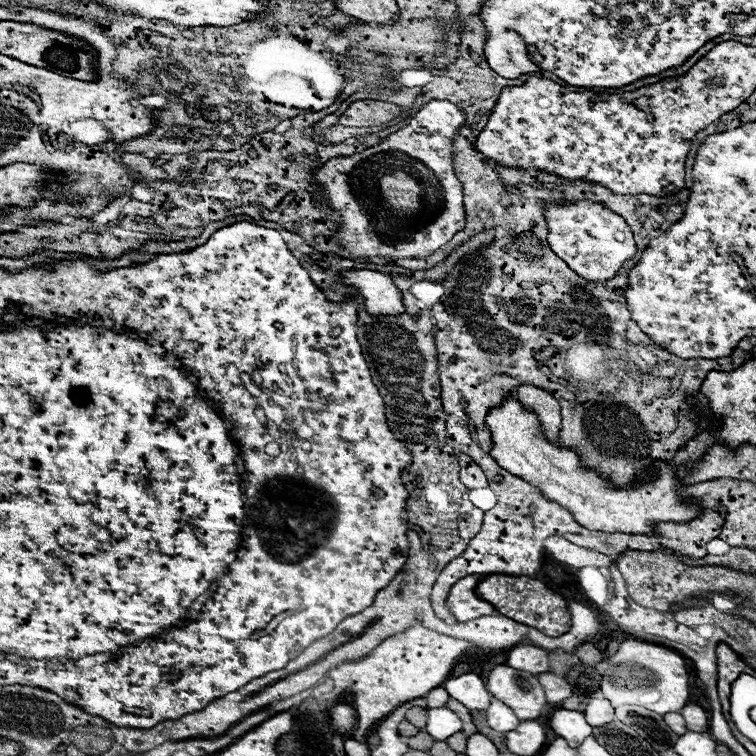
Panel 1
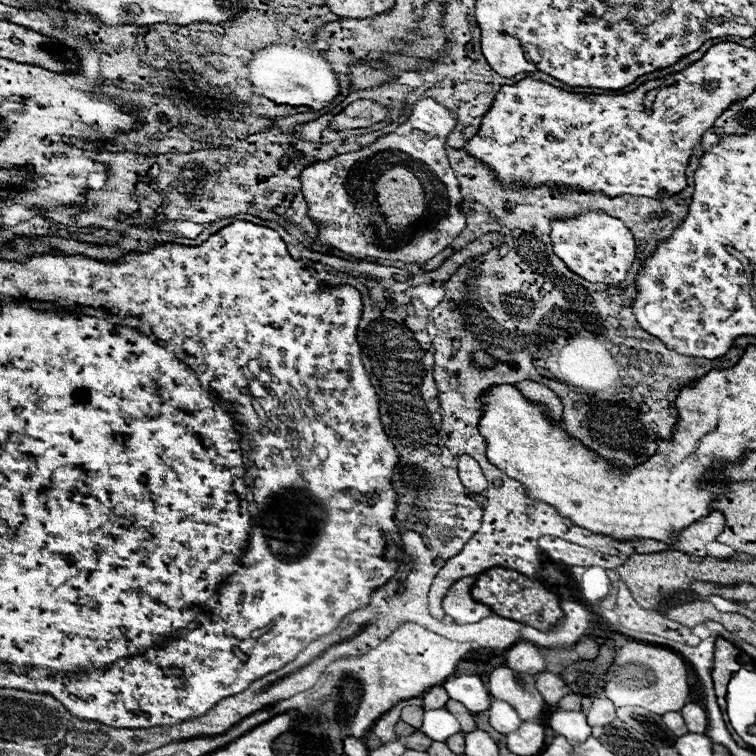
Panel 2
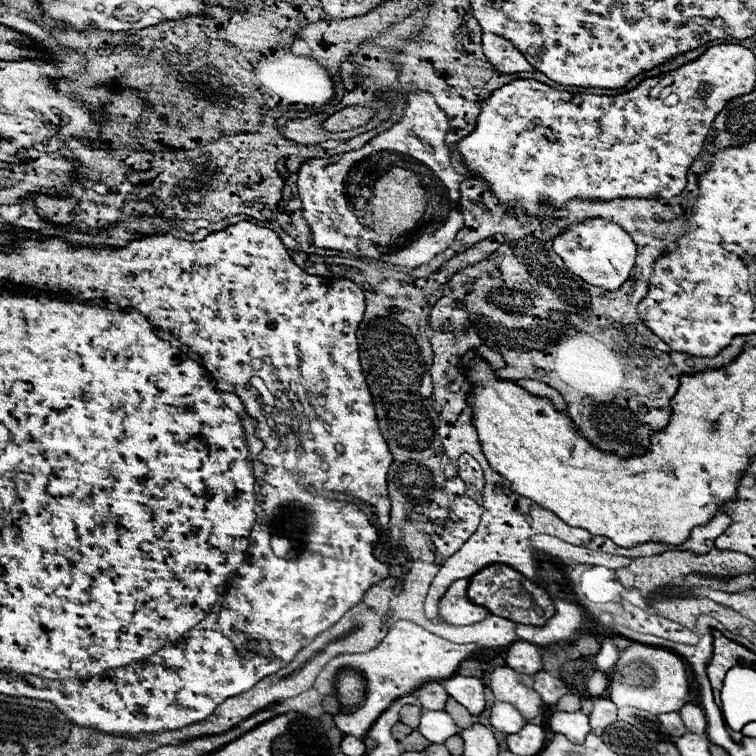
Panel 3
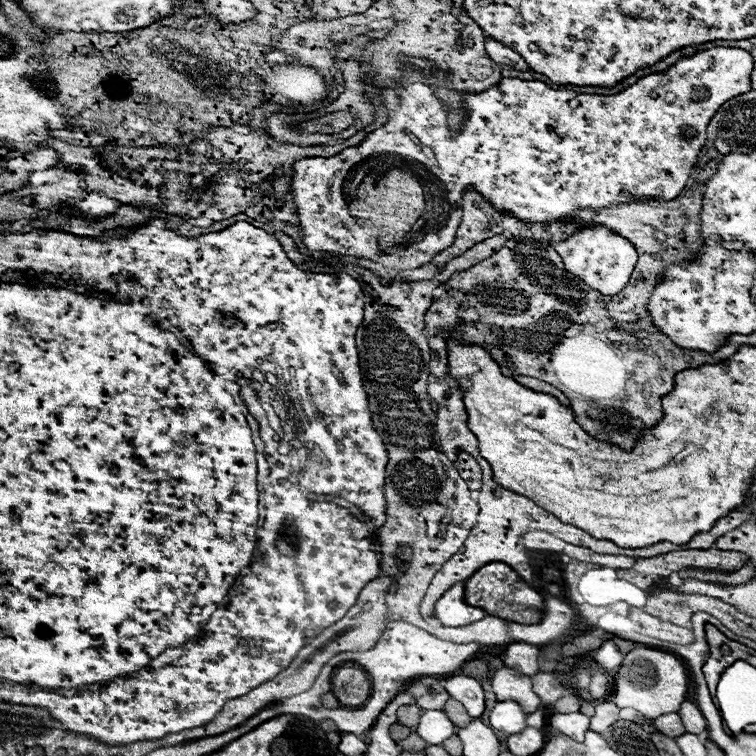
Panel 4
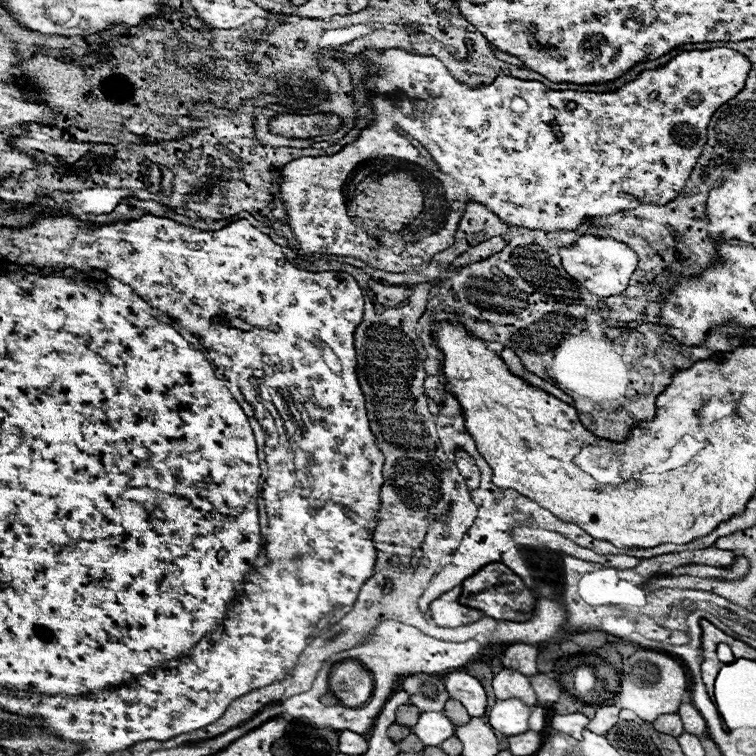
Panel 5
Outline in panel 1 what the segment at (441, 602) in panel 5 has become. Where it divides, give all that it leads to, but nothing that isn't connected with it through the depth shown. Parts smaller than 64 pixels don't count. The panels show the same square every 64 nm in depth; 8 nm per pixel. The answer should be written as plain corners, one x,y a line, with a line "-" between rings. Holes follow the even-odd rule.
478,574
466,576
452,586
452,590
446,598
446,606
456,616
458,622
470,622
474,618
494,614
494,606
480,600
474,592
474,586
480,582
480,578
482,576
478,576

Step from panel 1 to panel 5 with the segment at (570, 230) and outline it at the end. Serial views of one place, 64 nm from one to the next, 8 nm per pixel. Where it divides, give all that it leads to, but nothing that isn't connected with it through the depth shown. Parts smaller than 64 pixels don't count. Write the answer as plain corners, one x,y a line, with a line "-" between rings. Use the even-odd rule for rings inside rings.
582,236
574,246
562,248
560,256
564,270
572,278
576,278
588,292
600,298
622,294
638,264
636,254
628,246
622,246
622,242
614,242
612,238
598,238
598,236

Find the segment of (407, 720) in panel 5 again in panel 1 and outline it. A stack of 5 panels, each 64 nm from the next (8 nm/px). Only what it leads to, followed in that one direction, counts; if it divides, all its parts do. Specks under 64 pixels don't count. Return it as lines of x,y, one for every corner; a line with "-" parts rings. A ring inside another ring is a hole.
414,706
414,708
410,708
408,712
406,712
406,720
410,722
410,724
414,724
416,728
424,728
426,726
426,708
418,708
418,706

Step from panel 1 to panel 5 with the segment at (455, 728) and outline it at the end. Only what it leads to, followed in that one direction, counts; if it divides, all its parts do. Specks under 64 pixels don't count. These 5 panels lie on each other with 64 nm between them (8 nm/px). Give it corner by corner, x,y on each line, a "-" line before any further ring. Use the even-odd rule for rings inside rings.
422,712
412,732
426,746
440,746
444,740
454,736
454,724
442,712

